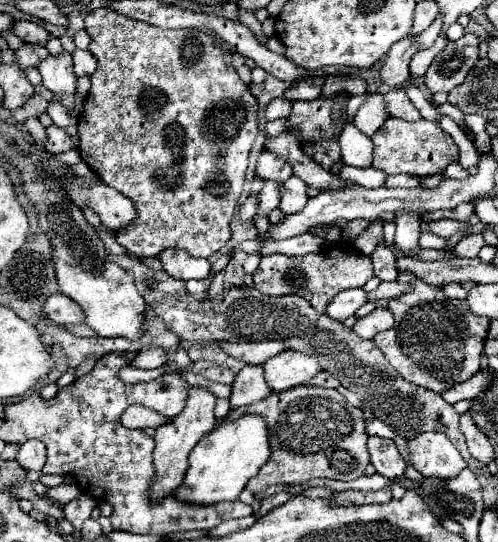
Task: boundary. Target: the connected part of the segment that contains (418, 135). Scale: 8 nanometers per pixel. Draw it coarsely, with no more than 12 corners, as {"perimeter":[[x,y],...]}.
{"perimeter":[[387,118],[371,136],[373,166],[419,178],[457,162],[431,120]]}

